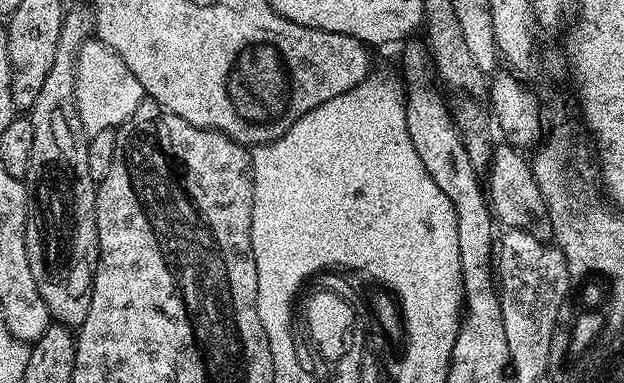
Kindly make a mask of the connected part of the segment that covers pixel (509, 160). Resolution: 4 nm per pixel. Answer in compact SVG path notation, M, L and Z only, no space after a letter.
M511 143L493 147L492 163L486 173L486 196L495 219L504 223L505 229L517 228L529 232L539 240L552 240L552 223L546 210L546 202L542 202L542 190L538 190L538 182L534 182L532 165Z

